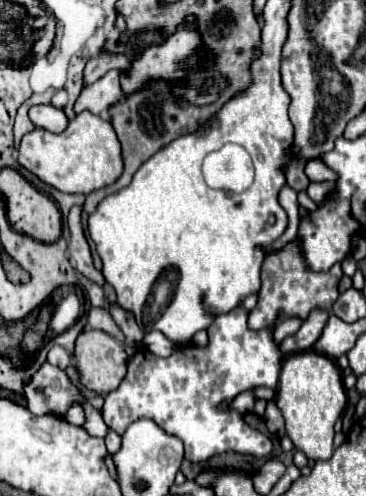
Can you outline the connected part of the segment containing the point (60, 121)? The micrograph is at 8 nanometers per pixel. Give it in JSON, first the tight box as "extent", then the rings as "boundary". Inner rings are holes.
{"extent":[29,104,67,132],"boundary":[[[45,104],[45,106],[31,106],[29,110],[29,118],[35,126],[41,126],[49,132],[63,132],[65,126],[67,126],[67,116],[63,114],[63,110],[51,106],[51,104]]]}

